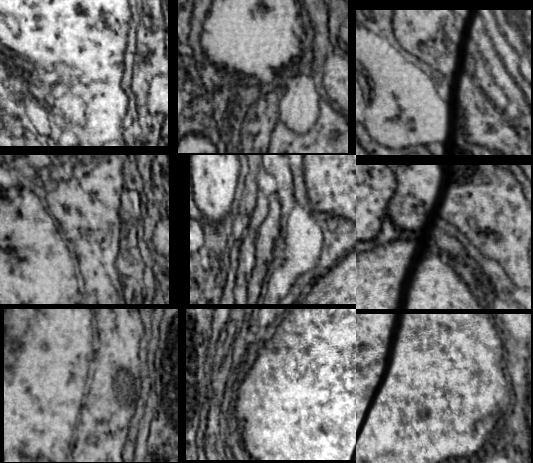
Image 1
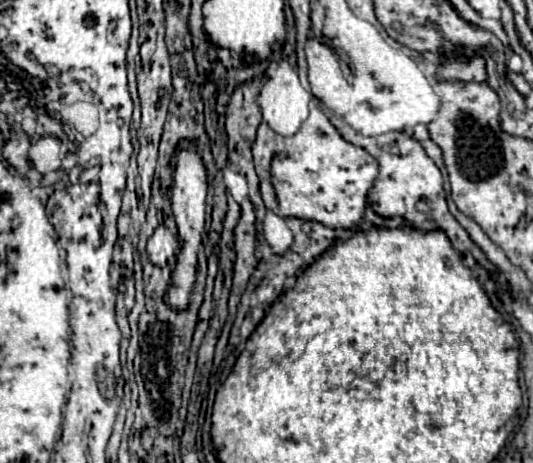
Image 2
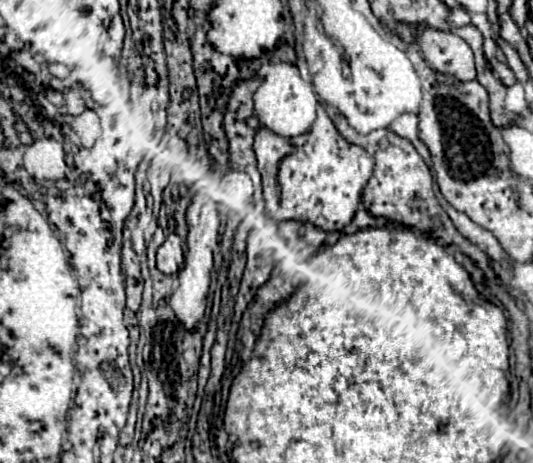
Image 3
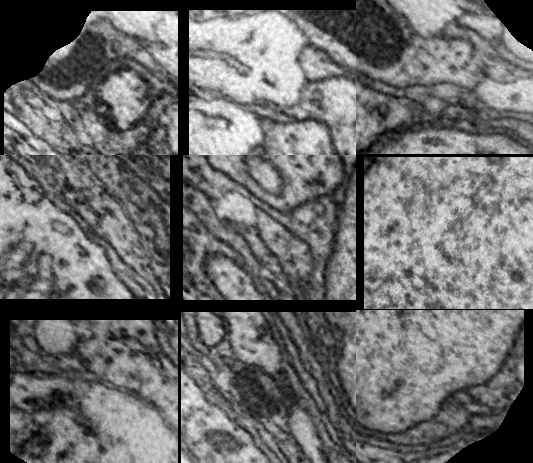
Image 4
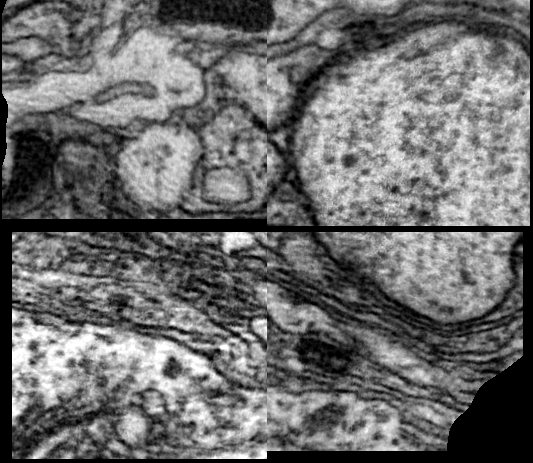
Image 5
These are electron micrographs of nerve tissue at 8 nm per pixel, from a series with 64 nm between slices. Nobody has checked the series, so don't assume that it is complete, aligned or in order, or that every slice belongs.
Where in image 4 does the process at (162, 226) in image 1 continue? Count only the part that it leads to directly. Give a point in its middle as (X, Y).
(212, 331)

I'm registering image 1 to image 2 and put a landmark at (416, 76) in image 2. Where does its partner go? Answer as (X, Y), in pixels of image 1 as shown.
(428, 89)

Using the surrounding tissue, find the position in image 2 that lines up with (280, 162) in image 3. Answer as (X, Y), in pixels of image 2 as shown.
(276, 165)

